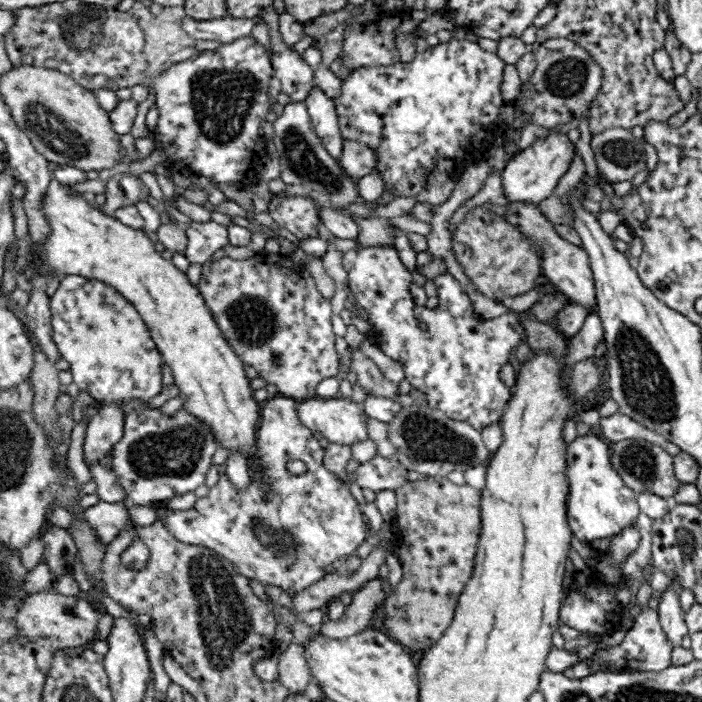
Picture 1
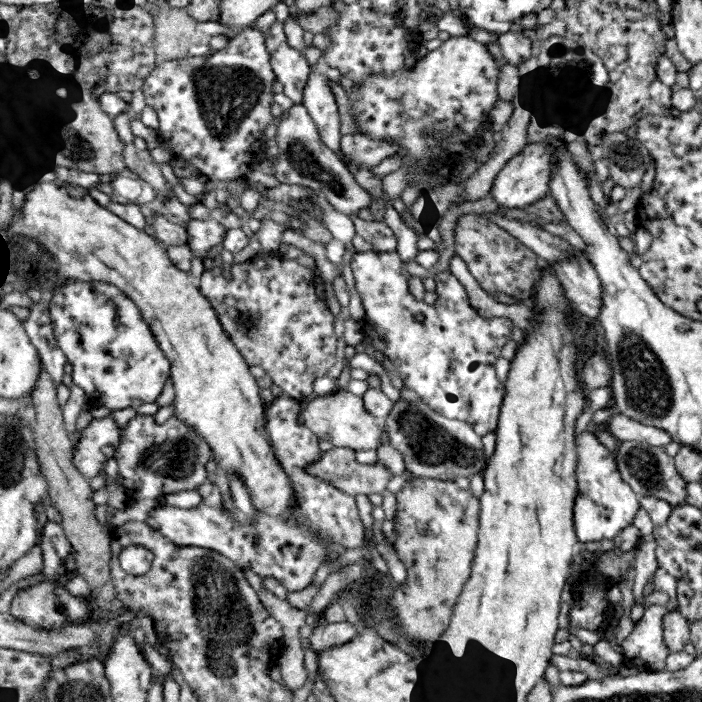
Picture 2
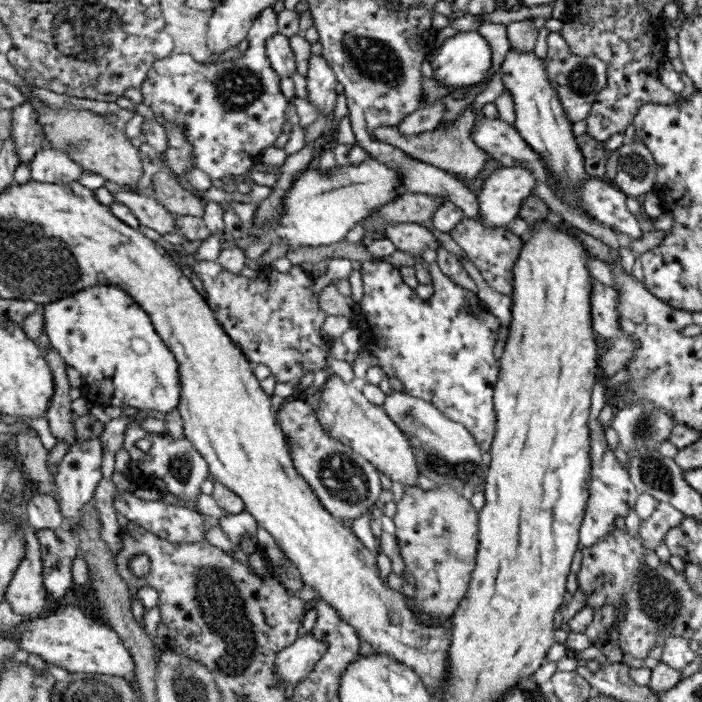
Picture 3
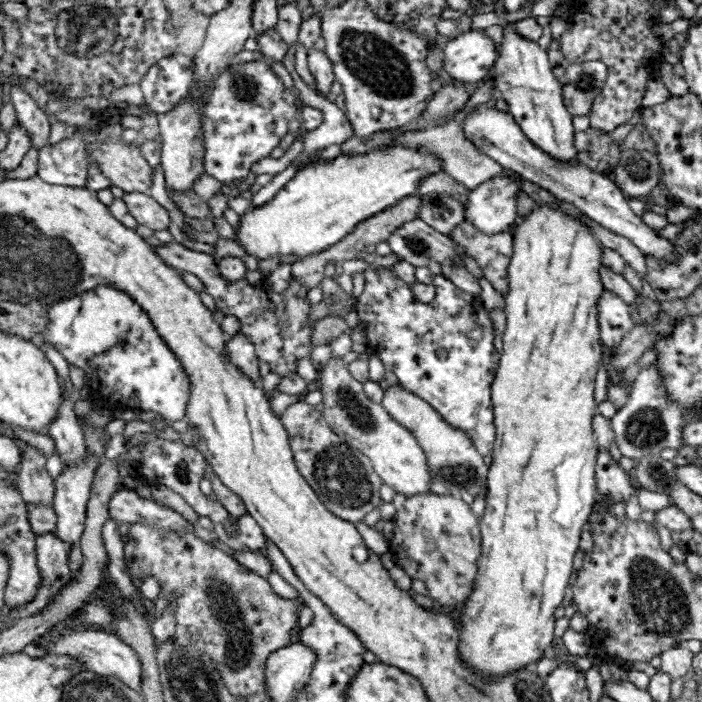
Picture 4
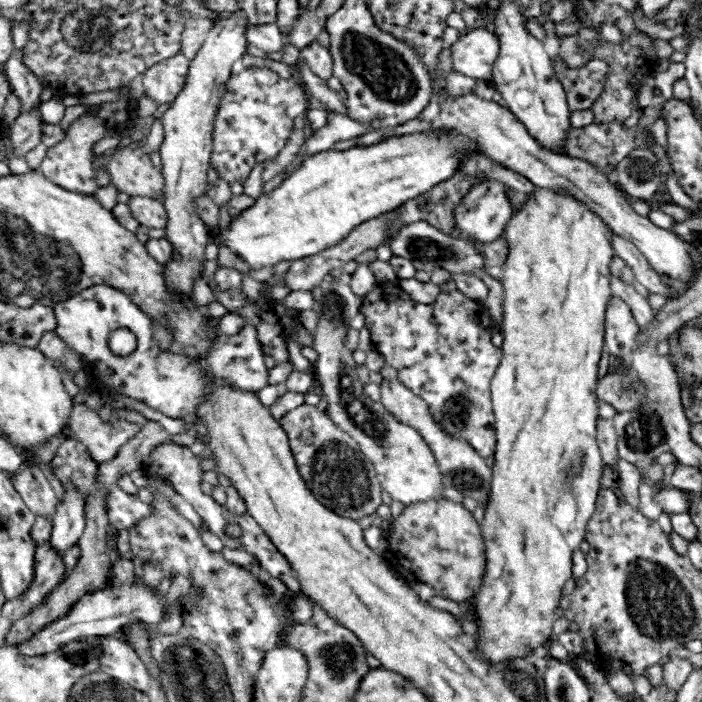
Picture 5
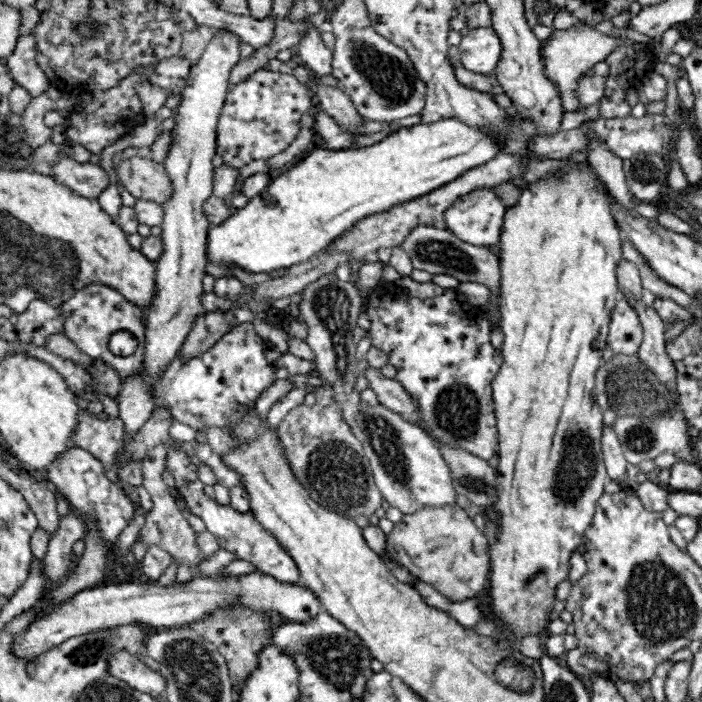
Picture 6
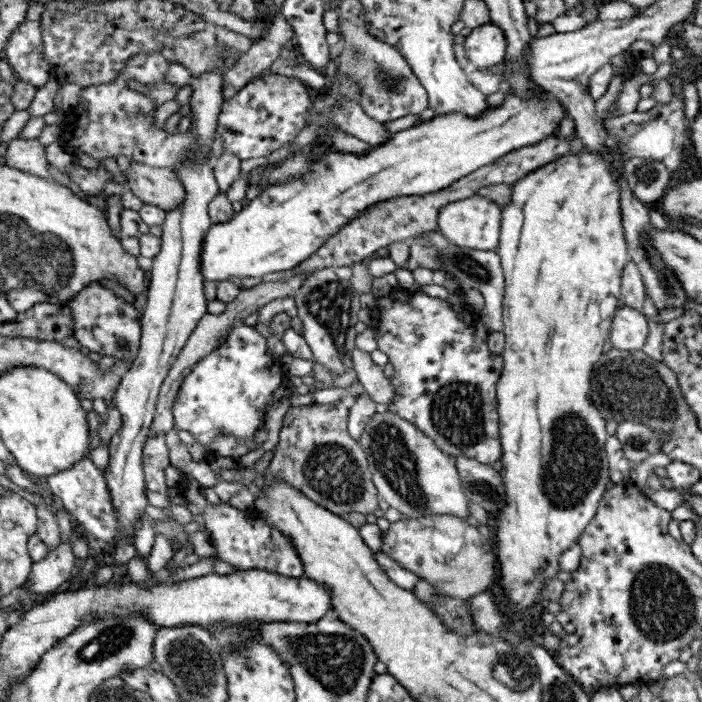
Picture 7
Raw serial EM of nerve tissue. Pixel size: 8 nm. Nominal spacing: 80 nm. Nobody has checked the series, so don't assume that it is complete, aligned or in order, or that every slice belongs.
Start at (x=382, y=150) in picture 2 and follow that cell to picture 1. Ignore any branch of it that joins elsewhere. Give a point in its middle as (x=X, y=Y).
(x=358, y=160)

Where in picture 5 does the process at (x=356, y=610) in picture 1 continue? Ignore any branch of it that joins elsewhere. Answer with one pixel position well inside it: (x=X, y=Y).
(x=281, y=684)

